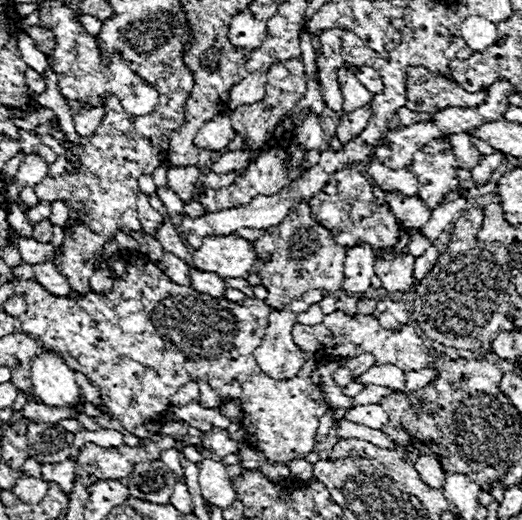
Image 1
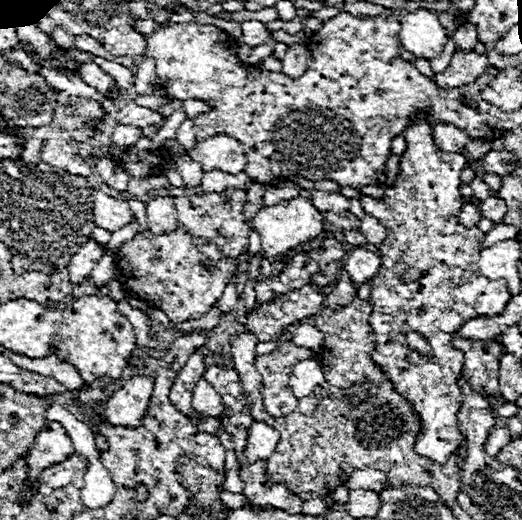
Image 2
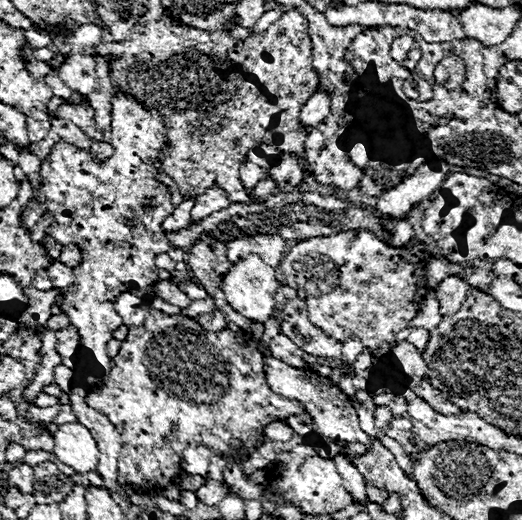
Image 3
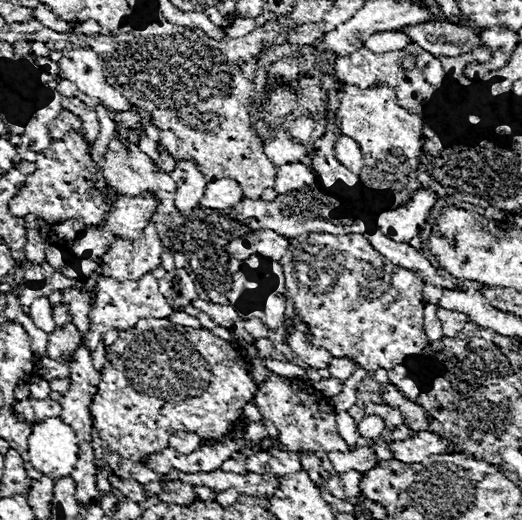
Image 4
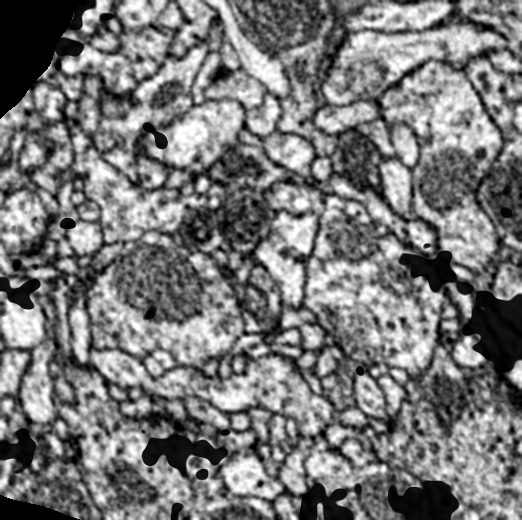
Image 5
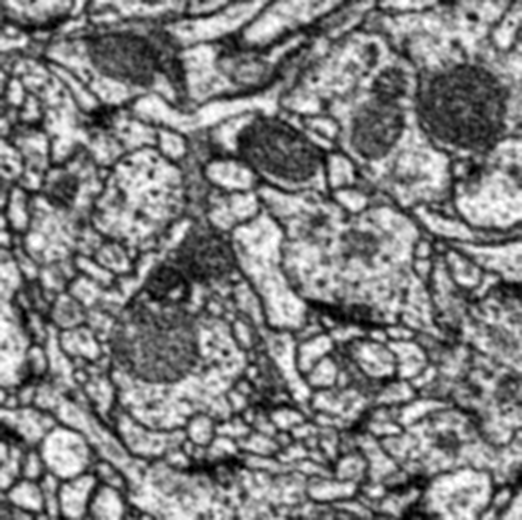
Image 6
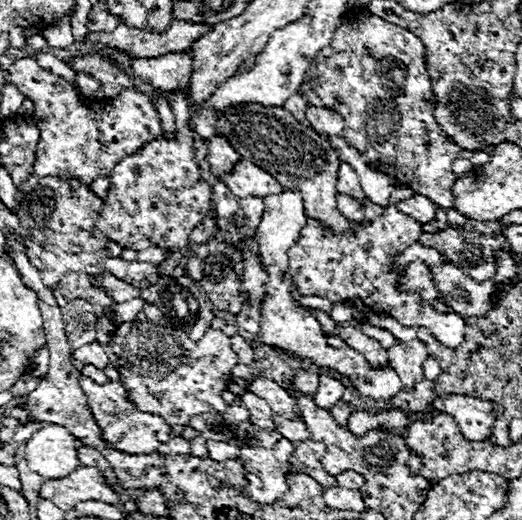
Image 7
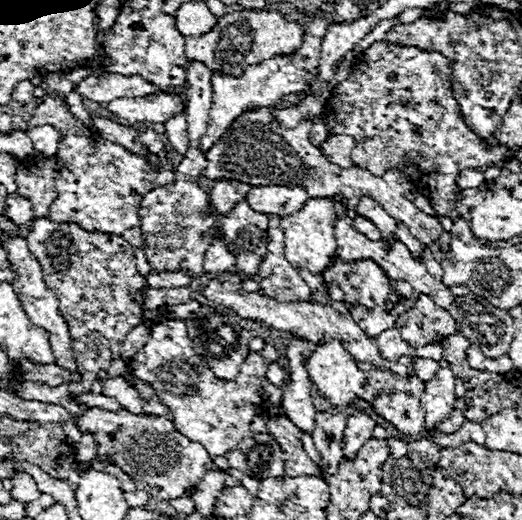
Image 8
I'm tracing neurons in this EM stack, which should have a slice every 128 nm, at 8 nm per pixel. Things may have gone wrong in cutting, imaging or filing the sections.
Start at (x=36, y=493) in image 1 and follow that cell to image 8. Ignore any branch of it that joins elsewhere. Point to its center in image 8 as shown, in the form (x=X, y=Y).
(x=56, y=519)

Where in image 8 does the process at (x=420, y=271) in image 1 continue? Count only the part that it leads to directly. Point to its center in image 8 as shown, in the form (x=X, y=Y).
(x=500, y=275)

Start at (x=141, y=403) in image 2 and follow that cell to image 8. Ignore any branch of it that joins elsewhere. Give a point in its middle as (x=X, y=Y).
(x=365, y=226)

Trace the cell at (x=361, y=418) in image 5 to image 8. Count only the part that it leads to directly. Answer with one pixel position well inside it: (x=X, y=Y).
(x=454, y=424)

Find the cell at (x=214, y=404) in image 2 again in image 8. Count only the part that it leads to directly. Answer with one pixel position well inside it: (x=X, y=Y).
(x=337, y=148)

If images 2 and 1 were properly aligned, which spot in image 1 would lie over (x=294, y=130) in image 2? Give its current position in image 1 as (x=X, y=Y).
(x=205, y=338)

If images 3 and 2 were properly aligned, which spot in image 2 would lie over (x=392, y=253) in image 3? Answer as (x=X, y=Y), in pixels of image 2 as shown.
(x=149, y=299)

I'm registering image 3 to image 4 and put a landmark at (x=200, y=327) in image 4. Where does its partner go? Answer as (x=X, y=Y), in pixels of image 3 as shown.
(x=207, y=324)

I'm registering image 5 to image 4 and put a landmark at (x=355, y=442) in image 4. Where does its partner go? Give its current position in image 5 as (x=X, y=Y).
(x=326, y=421)

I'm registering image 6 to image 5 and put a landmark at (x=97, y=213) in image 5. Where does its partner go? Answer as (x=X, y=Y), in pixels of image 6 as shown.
(x=71, y=311)

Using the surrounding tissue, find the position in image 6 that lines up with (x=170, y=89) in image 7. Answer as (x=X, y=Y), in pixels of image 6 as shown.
(x=175, y=90)

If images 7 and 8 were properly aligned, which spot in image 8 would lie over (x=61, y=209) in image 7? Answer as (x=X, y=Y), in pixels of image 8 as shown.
(x=85, y=242)

